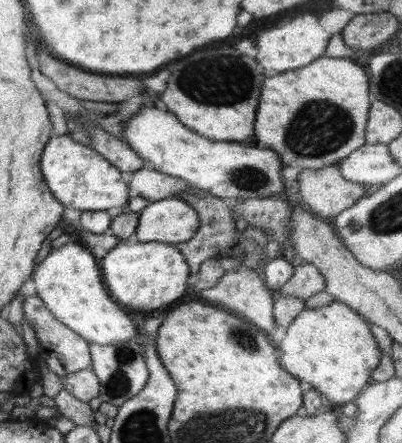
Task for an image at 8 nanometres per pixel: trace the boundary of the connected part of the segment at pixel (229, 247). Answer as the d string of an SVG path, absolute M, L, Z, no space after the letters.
M195 187L181 194L178 198L194 207L199 217L199 231L195 233L195 236L191 240L174 245L184 256L190 273L198 273L201 263L207 259L229 257L241 259L247 252L255 250L256 243L251 243L245 239L242 233L237 231L236 223L231 219L232 211L226 200Z

